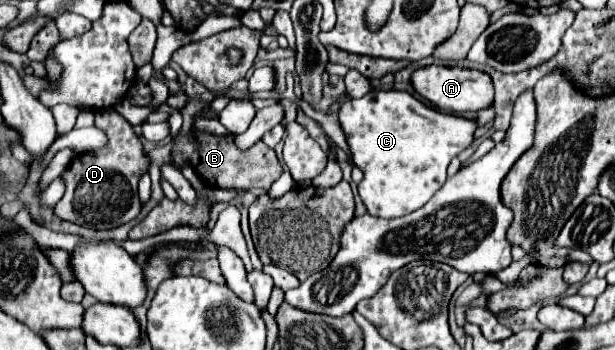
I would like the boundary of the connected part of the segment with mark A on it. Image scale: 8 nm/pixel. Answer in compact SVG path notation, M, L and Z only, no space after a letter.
M425 66L425 68L419 68L411 76L411 84L423 98L427 98L439 110L453 112L453 114L479 112L481 108L487 108L493 102L493 94L495 94L491 76L487 72L471 70L471 68L457 68L457 66Z

